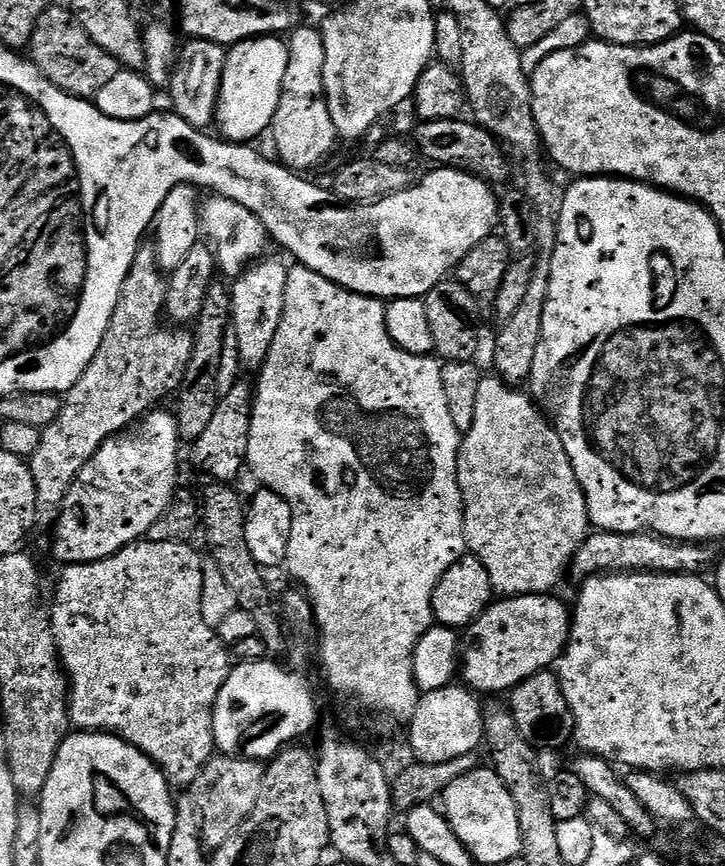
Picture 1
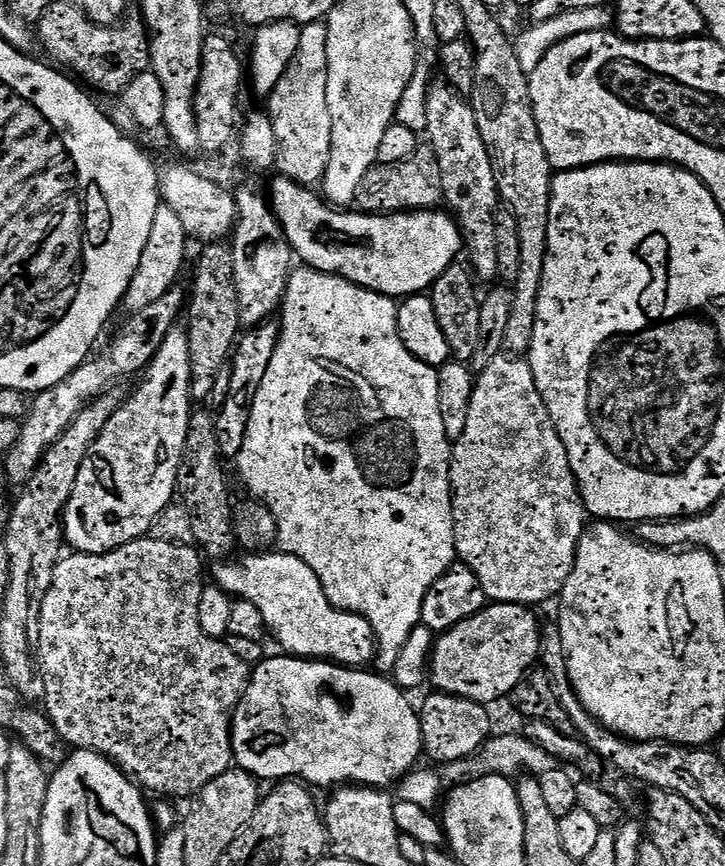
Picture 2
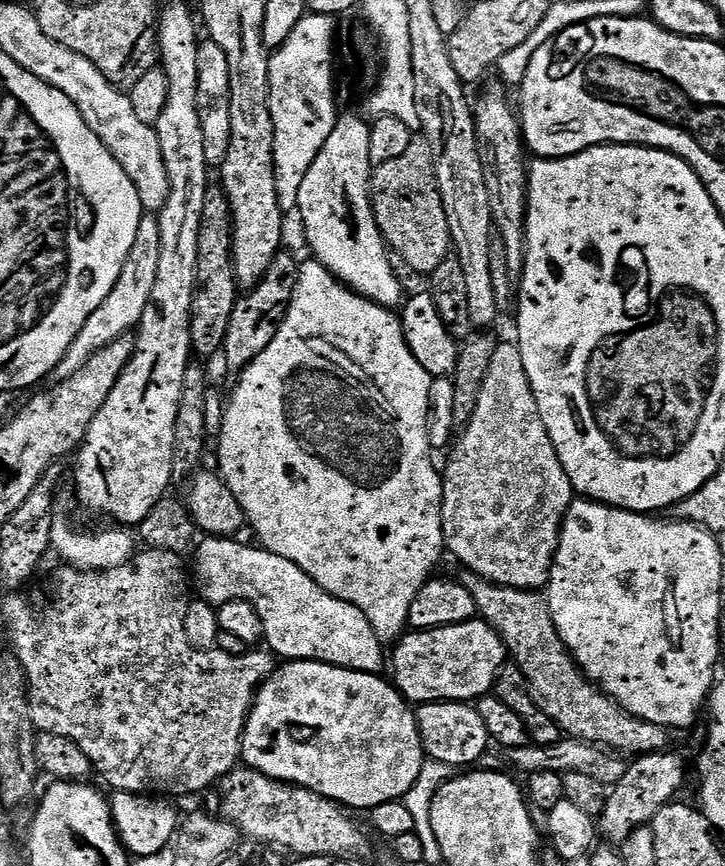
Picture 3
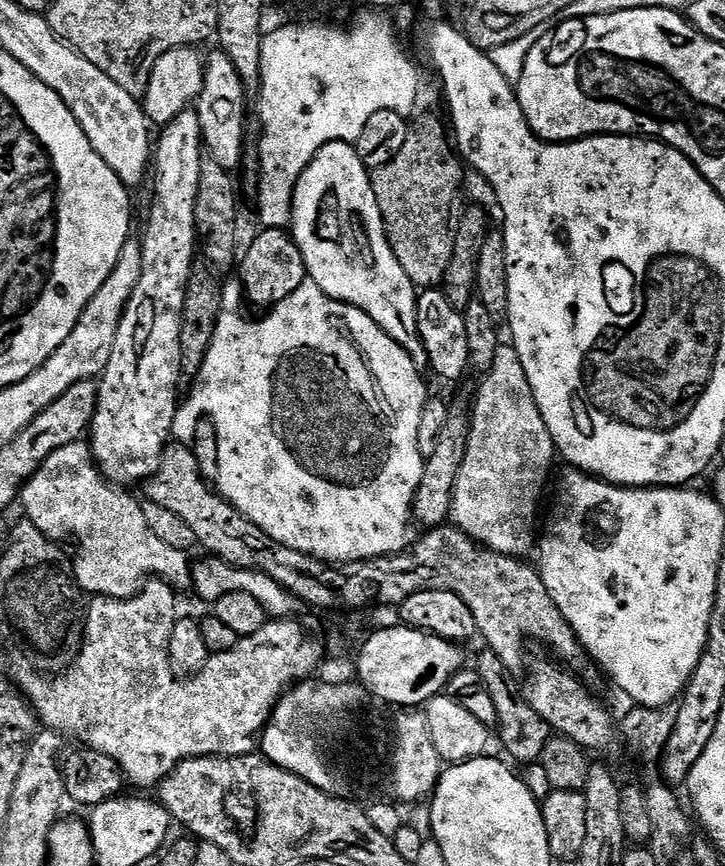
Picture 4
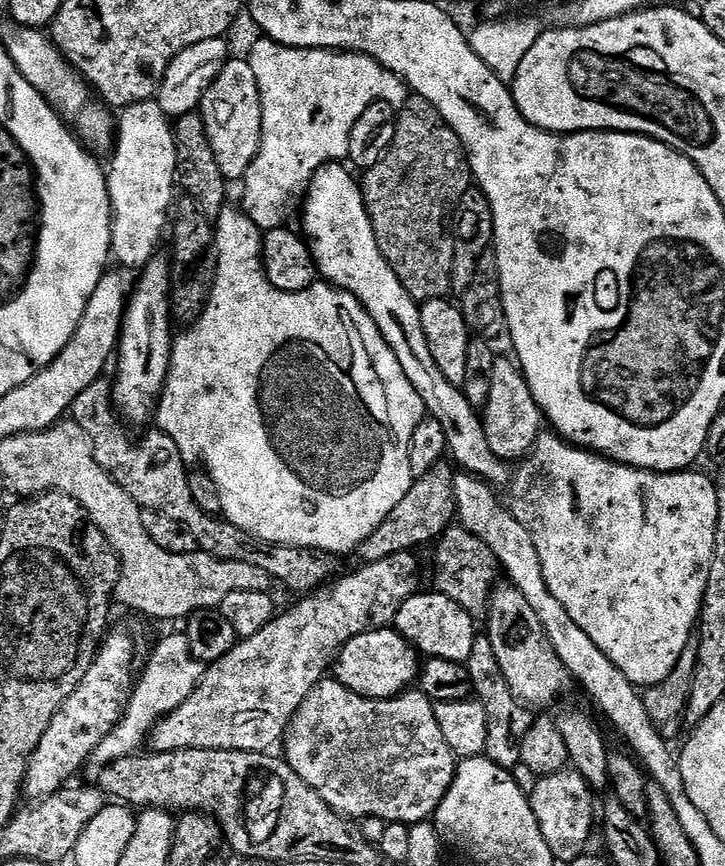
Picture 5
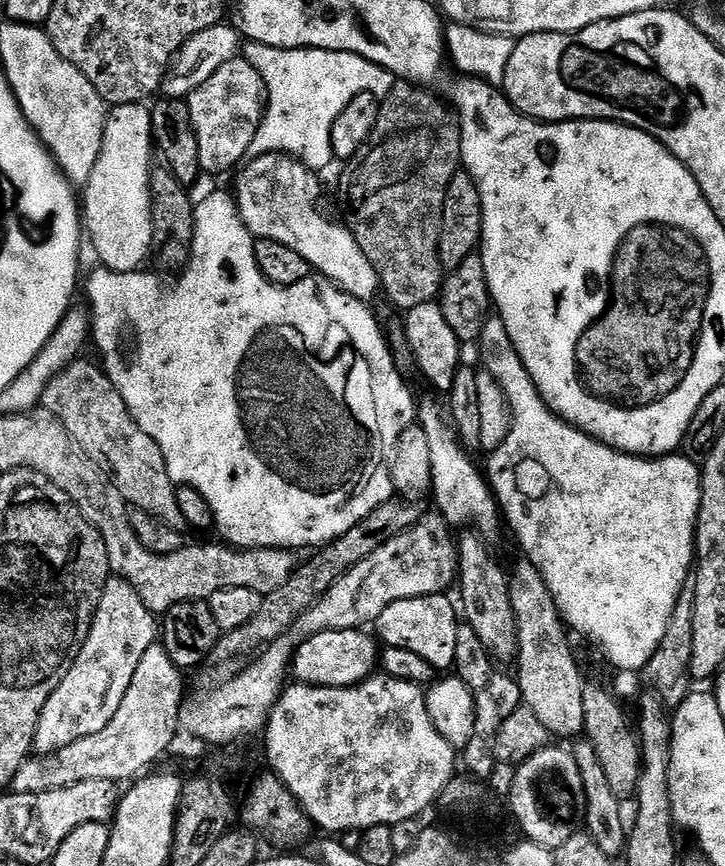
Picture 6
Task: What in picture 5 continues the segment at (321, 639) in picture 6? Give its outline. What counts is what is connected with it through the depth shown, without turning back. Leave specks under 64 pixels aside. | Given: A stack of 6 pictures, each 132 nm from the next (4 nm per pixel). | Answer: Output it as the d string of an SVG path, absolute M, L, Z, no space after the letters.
M391 627L374 628L363 632L341 648L334 664L334 676L352 692L375 700L389 700L407 692L417 683L422 671L422 656L408 640Z

